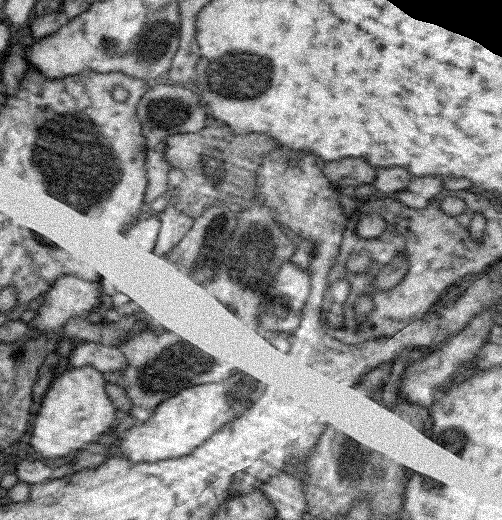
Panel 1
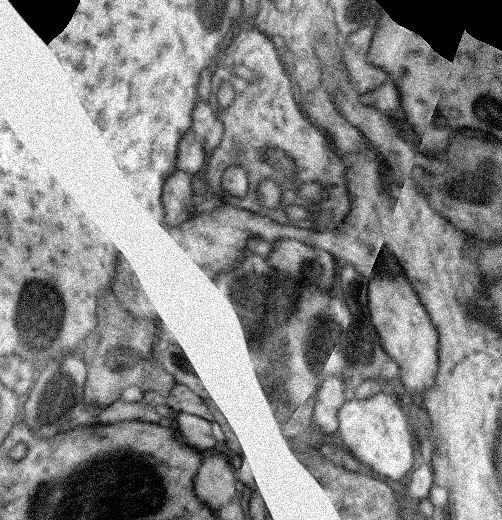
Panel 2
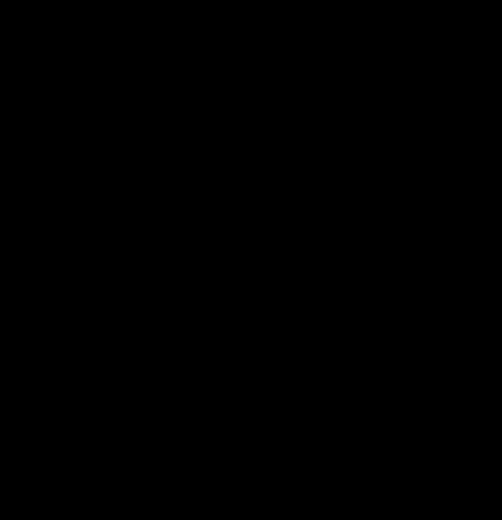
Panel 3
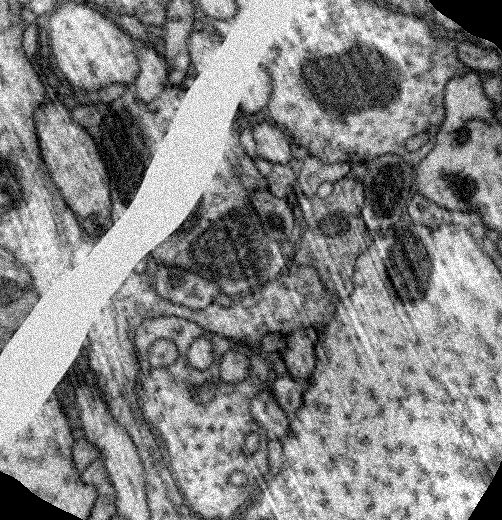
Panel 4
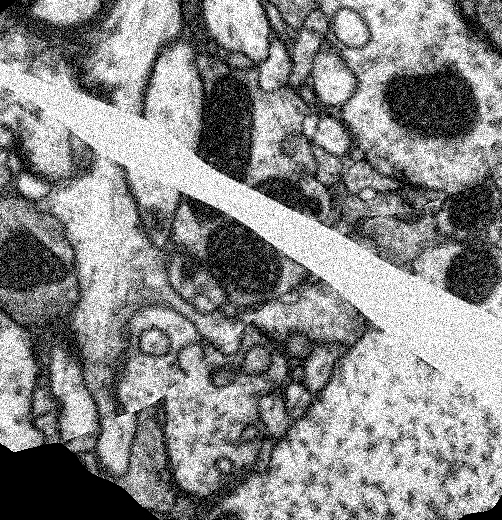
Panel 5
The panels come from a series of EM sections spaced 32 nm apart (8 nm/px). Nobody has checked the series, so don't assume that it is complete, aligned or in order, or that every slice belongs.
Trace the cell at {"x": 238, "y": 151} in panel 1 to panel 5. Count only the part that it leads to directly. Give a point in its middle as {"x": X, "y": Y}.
{"x": 402, "y": 224}

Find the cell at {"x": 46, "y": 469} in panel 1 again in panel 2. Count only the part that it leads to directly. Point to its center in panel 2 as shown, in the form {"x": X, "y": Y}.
{"x": 420, "y": 485}

